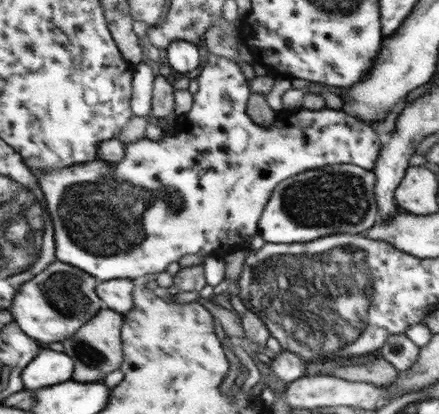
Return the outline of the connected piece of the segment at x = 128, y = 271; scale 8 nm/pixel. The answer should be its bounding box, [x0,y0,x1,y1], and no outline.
[32,42,381,282]

